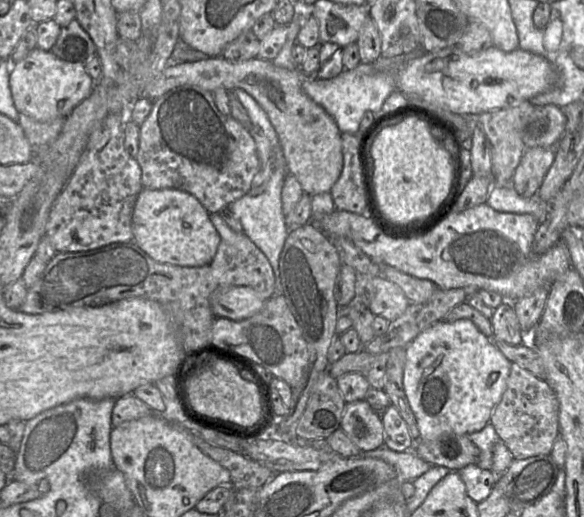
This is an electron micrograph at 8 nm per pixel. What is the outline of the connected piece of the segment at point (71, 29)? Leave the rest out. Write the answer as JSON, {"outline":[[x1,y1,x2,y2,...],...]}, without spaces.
{"outline":[[76,18,61,27,52,52,64,61,82,64,97,55,94,42]]}

